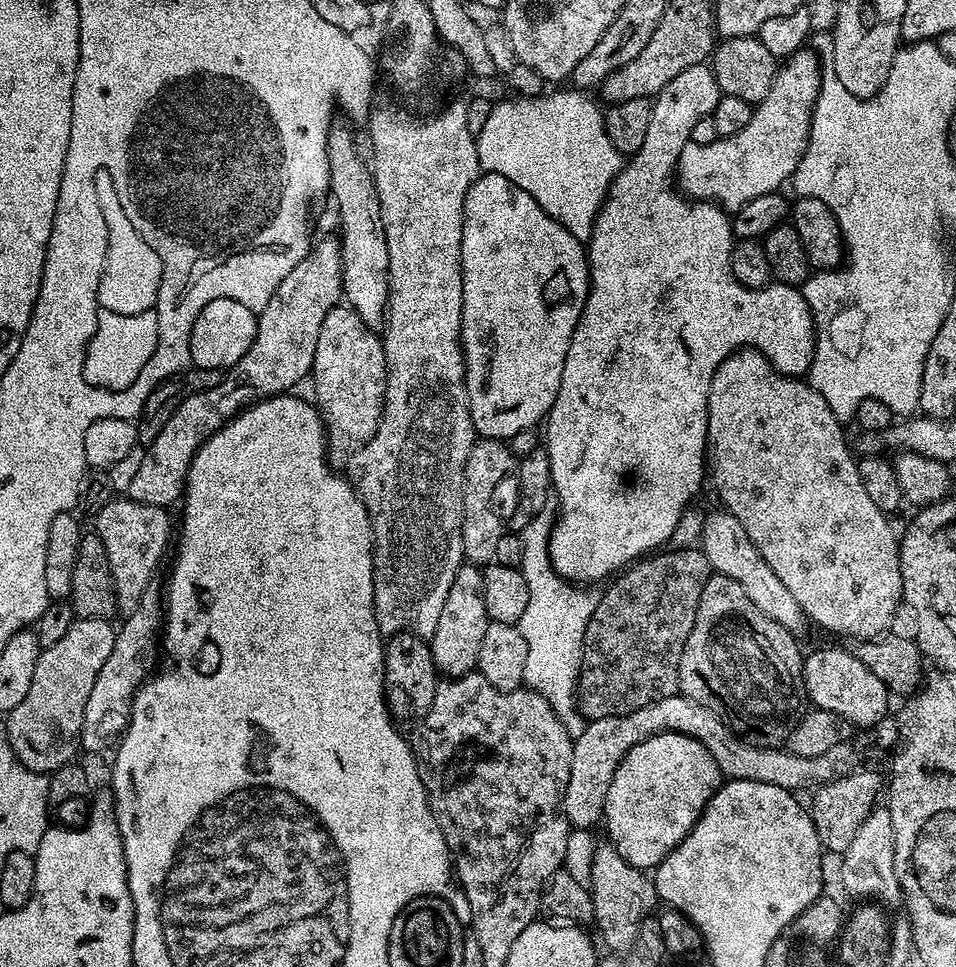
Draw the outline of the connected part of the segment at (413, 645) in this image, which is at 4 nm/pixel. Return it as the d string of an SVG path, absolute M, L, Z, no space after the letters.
M399 632L396 636L387 637L384 645L384 700L388 704L388 711L393 721L419 722L423 720L426 713L432 708L437 687L438 673L429 641L423 636L415 636L413 632Z

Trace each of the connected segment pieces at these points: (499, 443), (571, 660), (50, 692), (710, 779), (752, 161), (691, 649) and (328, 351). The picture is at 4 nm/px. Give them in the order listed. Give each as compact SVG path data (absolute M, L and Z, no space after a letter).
M477 439L470 450L470 458L466 458L464 471L464 513L462 514L462 550L467 563L477 566L487 566L496 559L498 538L506 531L506 524L500 521L498 513L492 509L492 495L496 487L504 480L504 475L511 473L517 467L518 457L511 452L503 440Z
M545 510L537 514L520 536L522 562L519 569L530 590L526 614L522 614L518 625L528 647L524 684L533 692L542 694L546 702L550 702L569 732L579 734L586 723L585 717L575 712L580 667L584 661L584 635L596 609L598 596L587 587L565 580L554 570L548 553L548 540L552 537L554 523L553 513L550 513L551 511Z
M89 616L73 620L70 630L66 630L58 642L41 651L30 691L12 712L7 713L10 746L31 772L56 772L75 757L72 755L76 747L81 747L90 690L94 690L94 682L98 682L106 658L110 658L114 650L117 629L110 625L108 620Z
M677 732L652 736L646 742L634 746L634 750L622 758L618 770L614 770L614 778L607 784L602 821L603 827L608 827L607 839L618 850L618 854L626 858L626 862L641 870L655 870L688 837L721 783L722 773L718 762L714 762L714 754L710 754L702 742Z
M811 47L799 48L787 57L779 65L770 94L753 107L750 123L743 130L708 145L689 142L684 147L676 163L679 191L694 200L710 200L733 214L751 199L783 189L783 184L791 181L808 145L821 75L821 57Z
M713 574L708 577L706 586L702 586L702 598L698 598L698 610L694 614L694 630L690 630L690 638L686 638L686 646L682 650L680 692L689 696L694 702L706 706L706 710L714 710L714 714L718 714L720 720L730 725L732 731L744 739L745 744L753 744L759 748L779 748L787 745L790 734L810 708L808 692L804 689L804 656L796 644L799 644L797 637L787 632L778 622L766 618L766 614L762 614L762 610L758 610L758 606L754 606L754 602L750 602L750 598L746 598L746 590L742 590L742 586L738 586L738 582L734 582L734 578Z
M351 306L332 308L322 321L322 330L318 334L310 385L316 391L314 403L324 420L328 455L333 461L351 461L356 451L374 438L384 416L387 377L384 342L377 329L366 326Z

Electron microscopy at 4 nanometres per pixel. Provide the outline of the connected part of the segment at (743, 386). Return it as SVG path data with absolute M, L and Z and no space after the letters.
M740 348L736 352L731 352L722 363L718 366L718 370L712 379L710 386L710 394L708 395L708 442L710 445L710 484L716 487L716 492L720 495L723 507L734 518L738 518L738 522L742 522L742 530L746 530L746 534L750 538L750 542L754 542L754 546L758 550L758 554L762 554L762 558L766 558L766 566L770 566L770 570L774 570L774 574L778 574L778 579L785 584L786 590L790 590L790 594L794 594L794 598L798 601L798 606L802 606L805 616L813 625L817 624L820 628L825 628L828 632L837 632L840 636L853 636L853 641L871 640L881 634L889 631L888 623L896 616L896 607L901 607L902 593L904 591L904 579L900 573L900 542L898 532L892 529L889 517L882 510L874 506L873 500L866 494L863 480L860 477L859 463L857 457L852 457L852 452L848 449L848 440L844 437L844 428L841 417L834 414L834 410L830 410L830 406L826 406L826 398L822 398L822 394L818 394L818 390L814 390L807 379L797 378L795 376L783 376L781 372L772 365L768 359L764 357L756 348Z

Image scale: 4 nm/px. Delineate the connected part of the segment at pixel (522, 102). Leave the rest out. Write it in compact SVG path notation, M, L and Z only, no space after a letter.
M580 90L572 92L549 91L543 96L525 96L511 98L493 103L490 116L482 125L482 130L476 137L478 162L484 172L502 174L502 178L510 178L514 186L526 190L550 218L554 218L574 238L582 242L592 236L592 227L600 206L608 194L613 178L620 173L622 154L610 142L604 125L604 112L594 101L591 95Z

